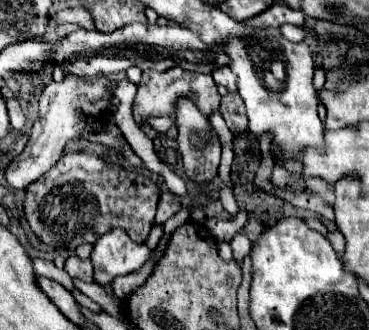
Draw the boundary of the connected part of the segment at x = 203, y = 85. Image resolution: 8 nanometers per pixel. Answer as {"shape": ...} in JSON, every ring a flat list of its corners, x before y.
{"shape":[[174,67,172,71,144,71,142,73,142,81,138,83,138,91,134,97,134,105,132,105,132,115,134,121,138,123,138,127,142,127,146,123,148,117,160,117,160,115,174,115,176,111,176,101,180,97,190,97,196,101,196,105,200,107,200,111,210,117,212,111,218,109,220,105,220,95,216,91,216,83,212,79,212,75,196,75,192,71,184,71,180,67]]}

